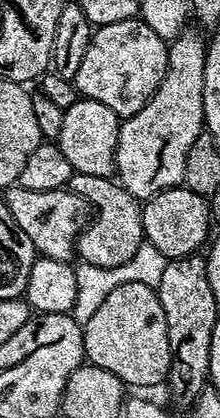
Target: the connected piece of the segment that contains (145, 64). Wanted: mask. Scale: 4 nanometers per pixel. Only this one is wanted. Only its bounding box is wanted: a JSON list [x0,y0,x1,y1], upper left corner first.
[73,17,168,119]

